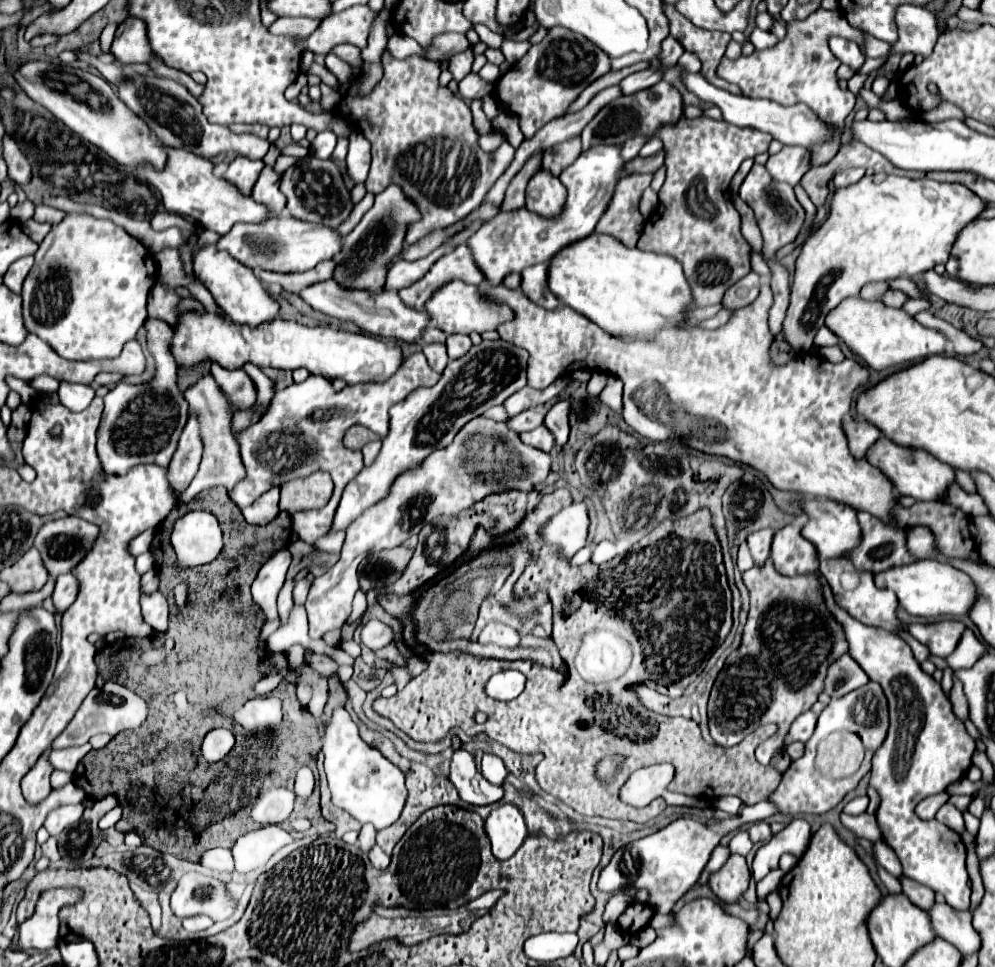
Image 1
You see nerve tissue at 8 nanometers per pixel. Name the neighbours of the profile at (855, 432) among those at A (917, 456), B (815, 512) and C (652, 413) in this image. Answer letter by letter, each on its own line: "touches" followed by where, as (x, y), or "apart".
A: touches (873, 444)
B: apart
C: touches (847, 441)

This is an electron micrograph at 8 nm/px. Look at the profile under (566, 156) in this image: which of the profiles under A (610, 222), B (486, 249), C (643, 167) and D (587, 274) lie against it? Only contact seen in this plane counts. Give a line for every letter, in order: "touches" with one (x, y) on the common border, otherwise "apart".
A: apart
B: touches (570, 163)
C: apart
D: apart

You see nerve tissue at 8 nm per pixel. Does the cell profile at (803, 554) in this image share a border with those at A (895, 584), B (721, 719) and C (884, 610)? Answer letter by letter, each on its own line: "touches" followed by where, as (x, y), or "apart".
A: apart
B: touches (791, 576)
C: touches (819, 569)

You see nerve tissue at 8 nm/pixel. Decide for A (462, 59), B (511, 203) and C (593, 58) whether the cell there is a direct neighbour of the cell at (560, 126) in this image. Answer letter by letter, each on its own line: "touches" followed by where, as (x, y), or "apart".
A: apart
B: touches (516, 173)
C: touches (545, 124)

